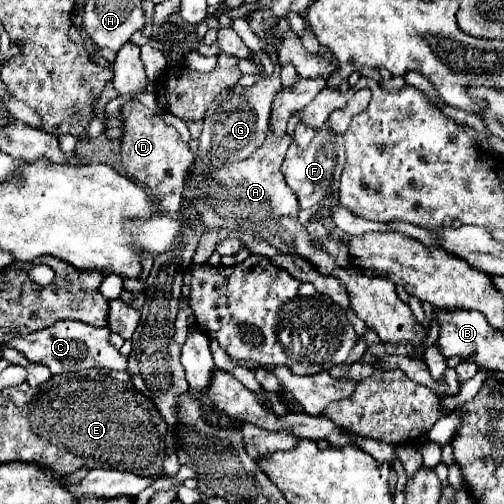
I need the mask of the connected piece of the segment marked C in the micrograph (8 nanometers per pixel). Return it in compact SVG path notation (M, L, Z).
M58 320L50 328L32 332L30 336L12 338L6 342L6 346L12 346L20 350L30 362L46 364L52 374L64 374L64 372L76 372L84 368L106 368L106 370L126 370L128 358L124 358L112 344L110 344L110 330L108 328L96 328L86 322L78 320Z

